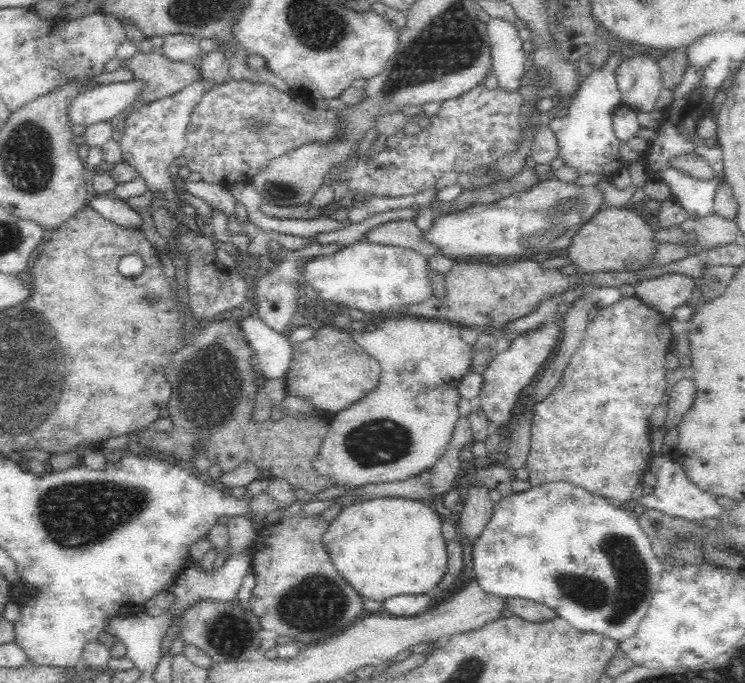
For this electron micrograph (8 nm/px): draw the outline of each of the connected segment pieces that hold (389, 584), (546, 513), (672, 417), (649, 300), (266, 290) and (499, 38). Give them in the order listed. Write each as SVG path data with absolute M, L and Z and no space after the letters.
M382 497L362 502L358 501L357 503L345 506L342 512L330 522L328 530L326 530L324 536L322 536L322 543L324 543L324 547L326 547L326 552L329 552L330 561L334 563L334 567L336 567L338 573L342 574L342 576L344 576L344 578L346 578L346 580L348 580L348 582L360 592L360 595L366 599L372 598L372 600L376 600L376 602L384 602L384 600L388 600L388 598L392 598L392 596L400 596L400 594L428 595L430 592L434 591L434 588L438 586L438 582L442 580L442 576L446 574L447 543L444 541L442 529L440 529L444 520L445 515L434 511L425 501L404 499L402 497Z
M552 481L496 503L488 524L467 555L472 562L472 580L478 581L484 592L546 604L574 628L622 643L636 632L660 584L662 564L650 545L630 507L615 508L599 494L564 481Z
M687 373L687 377L678 380L672 390L668 392L670 400L667 406L668 412L664 420L664 426L666 426L667 430L679 426L682 417L694 403L696 390L693 378L690 378Z
M666 273L662 276L644 279L633 285L635 296L654 310L672 318L673 310L686 304L696 290L694 277L680 273Z
M338 242L328 244L312 243L311 245L297 248L289 253L284 261L276 265L268 274L260 277L256 284L257 308L260 319L272 328L272 330L282 333L290 323L296 310L301 309L298 298L303 294L300 291L298 280L301 278L301 264L308 259L320 255L330 255L338 250L342 250L343 245Z
M490 19L487 23L489 31L490 48L492 53L492 72L498 80L502 90L514 92L521 87L521 78L524 74L526 52L522 49L522 39L519 38L518 27L511 26L506 20Z

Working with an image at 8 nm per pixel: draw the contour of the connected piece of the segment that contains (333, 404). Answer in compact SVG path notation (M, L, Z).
M335 327L317 328L314 336L292 346L292 361L286 374L287 395L305 397L314 410L337 414L365 398L376 389L381 376L380 364L370 356L353 338L350 332Z

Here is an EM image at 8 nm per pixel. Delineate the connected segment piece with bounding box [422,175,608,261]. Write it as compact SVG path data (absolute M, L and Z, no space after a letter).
M553 175L543 177L534 186L520 192L513 192L510 196L495 200L488 204L472 205L462 211L448 213L445 215L435 215L431 227L427 231L422 231L426 241L438 245L440 254L452 258L469 259L473 256L478 258L529 258L526 254L542 256L548 251L565 250L570 246L572 238L576 232L586 224L598 210L608 206L604 204L604 193L596 185L578 186L576 183L563 182Z

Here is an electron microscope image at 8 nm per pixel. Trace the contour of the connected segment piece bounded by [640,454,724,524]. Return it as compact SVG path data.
M654 454L649 460L648 470L656 477L656 484L647 491L640 504L647 509L657 510L668 516L679 516L688 522L702 524L706 518L719 517L724 508L710 494L704 493L688 478L682 465L672 454Z

